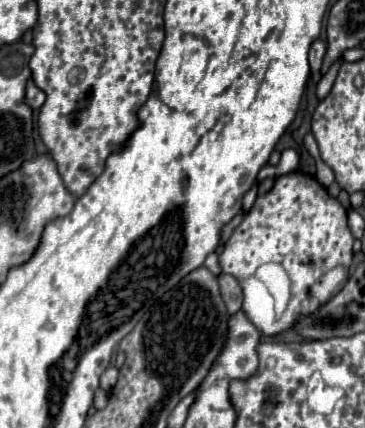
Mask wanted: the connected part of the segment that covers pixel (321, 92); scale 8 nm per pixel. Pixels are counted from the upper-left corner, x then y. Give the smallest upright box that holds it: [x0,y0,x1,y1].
[316,56,343,101]

